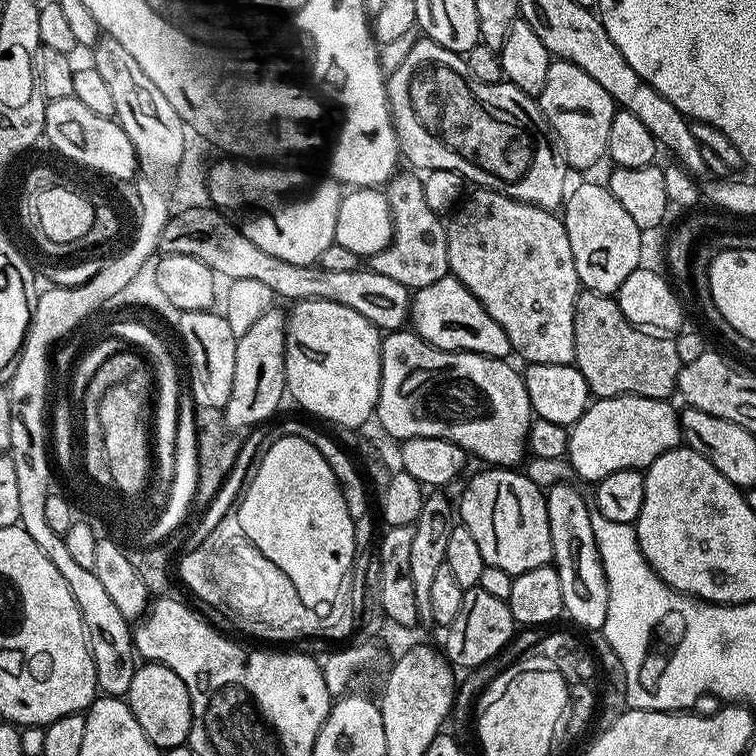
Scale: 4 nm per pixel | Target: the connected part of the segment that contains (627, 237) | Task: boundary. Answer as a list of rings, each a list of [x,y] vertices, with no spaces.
[[[603,183],[580,184],[576,189],[567,193],[562,205],[562,219],[566,226],[566,234],[570,238],[570,250],[574,254],[574,270],[578,270],[581,285],[590,292],[605,294],[619,293],[622,282],[630,278],[630,274],[639,268],[639,236],[641,229],[626,214],[626,210],[618,203],[618,198],[610,194]]]

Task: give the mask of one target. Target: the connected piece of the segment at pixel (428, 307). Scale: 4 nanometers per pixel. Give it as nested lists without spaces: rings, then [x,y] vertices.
[[[447,275],[430,282],[430,286],[417,288],[410,296],[410,328],[428,344],[444,352],[473,352],[503,360],[513,355],[506,330],[486,314],[482,302],[462,286],[457,276]]]

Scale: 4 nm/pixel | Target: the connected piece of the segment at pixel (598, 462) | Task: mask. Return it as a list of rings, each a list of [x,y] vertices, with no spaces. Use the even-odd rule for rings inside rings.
[[[605,396],[596,398],[571,425],[566,457],[577,477],[598,482],[614,470],[646,470],[658,457],[681,447],[680,417],[668,400],[645,396]]]

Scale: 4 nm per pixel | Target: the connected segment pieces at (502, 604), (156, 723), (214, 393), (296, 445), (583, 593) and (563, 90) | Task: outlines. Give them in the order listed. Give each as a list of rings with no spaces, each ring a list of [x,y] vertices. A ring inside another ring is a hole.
[[[479,586],[467,589],[462,598],[462,607],[458,610],[458,618],[454,618],[454,622],[446,630],[445,636],[448,637],[444,640],[444,648],[442,647],[443,655],[457,669],[471,670],[503,650],[512,641],[517,628],[512,611],[508,608],[508,601],[493,598]]]
[[[141,663],[134,674],[134,682],[130,682],[126,703],[154,747],[167,750],[188,744],[192,729],[192,703],[186,682],[182,682],[174,670],[161,664]]]
[[[216,310],[181,311],[176,317],[176,328],[184,339],[184,348],[188,351],[189,362],[192,363],[190,389],[196,408],[223,410],[234,387],[234,354],[238,339],[234,330],[230,330],[230,322],[226,322],[224,315]]]
[[[281,435],[280,440],[276,440],[272,444],[272,448],[263,449],[262,455],[259,457],[256,469],[254,471],[254,478],[249,479],[246,485],[246,494],[241,495],[238,501],[238,507],[242,510],[243,519],[243,533],[247,535],[253,542],[254,548],[263,550],[268,553],[271,561],[280,565],[287,577],[291,577],[296,581],[297,588],[301,588],[305,600],[315,600],[319,593],[315,590],[323,590],[324,594],[333,594],[338,586],[346,583],[348,578],[348,571],[353,568],[354,547],[353,547],[353,533],[354,523],[350,518],[350,514],[344,510],[344,495],[342,490],[336,483],[334,478],[334,470],[330,470],[330,466],[326,462],[326,458],[322,458],[318,454],[316,448],[310,446],[310,442],[306,442],[301,436],[286,436]]]
[[[572,482],[553,484],[547,489],[544,498],[546,518],[550,518],[552,564],[558,574],[558,582],[562,582],[562,602],[566,616],[580,624],[599,625],[606,618],[608,609],[608,583],[602,570],[598,546],[594,542],[593,509],[574,485]]]
[[[553,59],[548,65],[546,86],[542,86],[538,103],[544,110],[551,135],[558,141],[569,169],[592,168],[600,159],[605,159],[610,122],[614,122],[618,106],[613,102],[612,95],[602,90],[602,86],[598,86],[586,70],[569,60]]]

